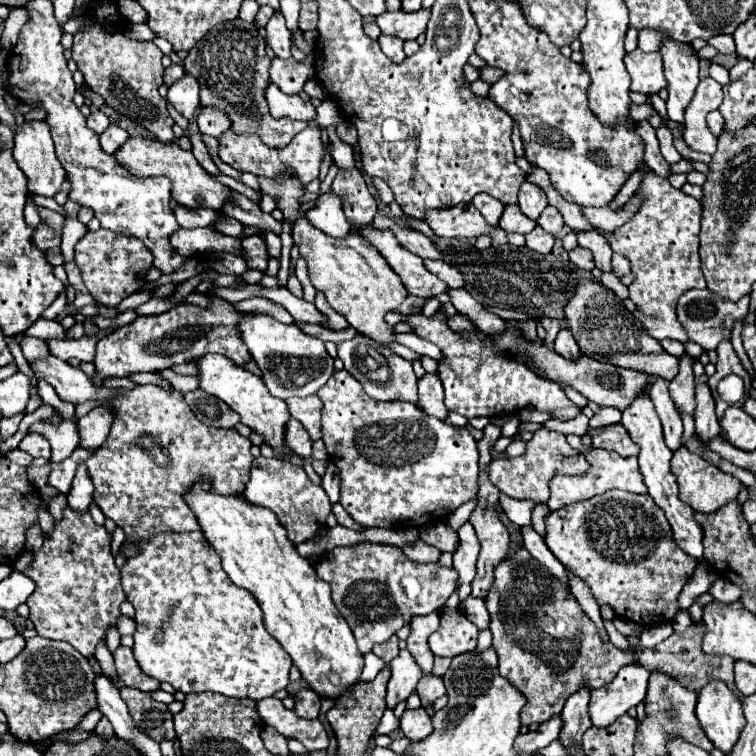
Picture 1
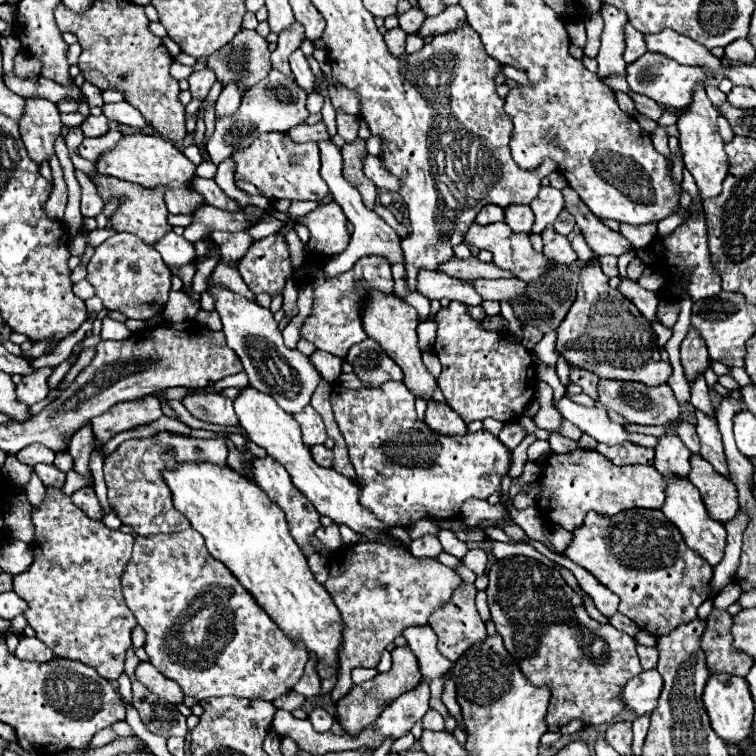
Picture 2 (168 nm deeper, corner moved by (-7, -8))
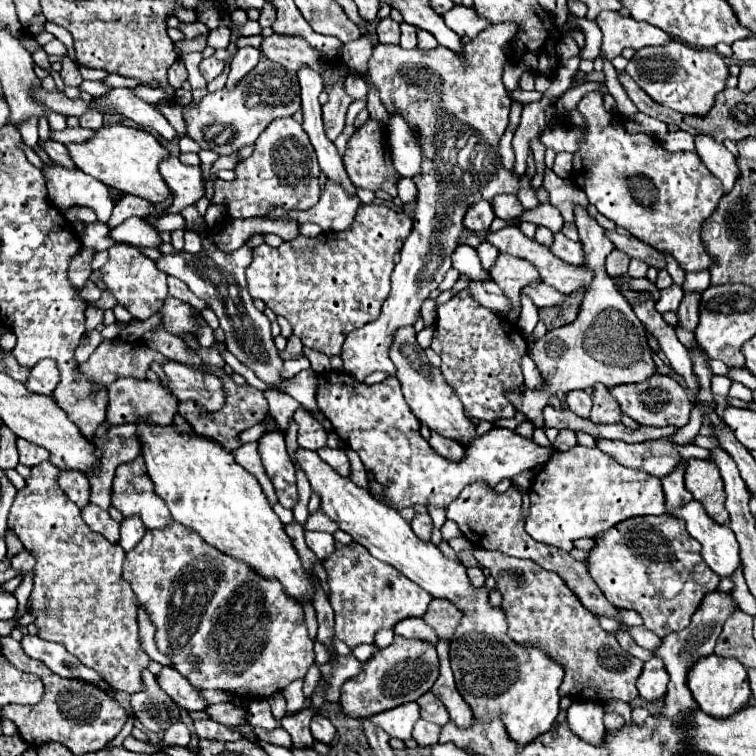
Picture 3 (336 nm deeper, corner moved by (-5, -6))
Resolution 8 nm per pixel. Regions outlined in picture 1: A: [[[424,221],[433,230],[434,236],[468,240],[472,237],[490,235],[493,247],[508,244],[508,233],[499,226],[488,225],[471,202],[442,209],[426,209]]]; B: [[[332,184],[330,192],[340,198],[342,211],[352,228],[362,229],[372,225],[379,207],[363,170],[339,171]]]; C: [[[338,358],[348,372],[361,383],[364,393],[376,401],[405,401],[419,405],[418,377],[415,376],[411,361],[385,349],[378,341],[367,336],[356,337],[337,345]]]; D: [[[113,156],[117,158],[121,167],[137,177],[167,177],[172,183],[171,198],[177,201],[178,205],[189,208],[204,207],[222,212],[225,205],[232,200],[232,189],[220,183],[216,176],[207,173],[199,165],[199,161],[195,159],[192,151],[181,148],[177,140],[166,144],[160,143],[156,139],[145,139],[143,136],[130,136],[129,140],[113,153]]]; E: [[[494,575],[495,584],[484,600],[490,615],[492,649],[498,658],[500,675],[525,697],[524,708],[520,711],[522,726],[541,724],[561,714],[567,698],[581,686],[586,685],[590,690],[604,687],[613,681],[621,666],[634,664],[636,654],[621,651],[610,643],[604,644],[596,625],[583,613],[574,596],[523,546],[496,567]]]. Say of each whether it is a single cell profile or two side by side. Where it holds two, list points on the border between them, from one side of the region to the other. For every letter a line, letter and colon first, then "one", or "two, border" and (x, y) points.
A: one
B: one
C: one
D: one
E: one

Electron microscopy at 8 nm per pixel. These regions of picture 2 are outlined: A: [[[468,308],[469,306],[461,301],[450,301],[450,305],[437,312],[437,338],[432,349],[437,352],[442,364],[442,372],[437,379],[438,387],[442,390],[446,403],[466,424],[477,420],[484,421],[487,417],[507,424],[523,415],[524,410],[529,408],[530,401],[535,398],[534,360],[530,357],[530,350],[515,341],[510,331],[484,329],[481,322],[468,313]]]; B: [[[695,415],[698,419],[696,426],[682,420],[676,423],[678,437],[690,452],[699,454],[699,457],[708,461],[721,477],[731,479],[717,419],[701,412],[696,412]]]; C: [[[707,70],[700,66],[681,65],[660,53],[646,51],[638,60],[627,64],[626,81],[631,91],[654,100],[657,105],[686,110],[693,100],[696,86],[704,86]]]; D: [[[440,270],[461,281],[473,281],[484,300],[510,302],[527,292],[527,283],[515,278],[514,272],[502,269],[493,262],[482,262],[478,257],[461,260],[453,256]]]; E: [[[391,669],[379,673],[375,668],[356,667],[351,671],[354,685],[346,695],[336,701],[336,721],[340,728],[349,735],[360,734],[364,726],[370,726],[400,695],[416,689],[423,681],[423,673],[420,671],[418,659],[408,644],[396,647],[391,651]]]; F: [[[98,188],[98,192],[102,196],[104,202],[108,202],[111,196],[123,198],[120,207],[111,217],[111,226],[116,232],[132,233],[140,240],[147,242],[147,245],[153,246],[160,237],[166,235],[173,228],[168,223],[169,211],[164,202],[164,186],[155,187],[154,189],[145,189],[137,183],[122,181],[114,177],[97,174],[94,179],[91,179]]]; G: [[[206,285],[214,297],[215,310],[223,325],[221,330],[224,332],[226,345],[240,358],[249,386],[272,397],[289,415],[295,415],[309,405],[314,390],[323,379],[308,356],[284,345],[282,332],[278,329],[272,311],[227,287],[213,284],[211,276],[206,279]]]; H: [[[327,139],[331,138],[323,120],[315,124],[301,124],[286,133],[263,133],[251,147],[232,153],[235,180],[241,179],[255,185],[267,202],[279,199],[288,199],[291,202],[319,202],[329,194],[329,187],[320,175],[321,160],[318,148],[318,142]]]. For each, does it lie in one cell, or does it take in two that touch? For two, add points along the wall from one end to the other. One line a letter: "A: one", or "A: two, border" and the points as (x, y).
A: one
B: two, border (695, 426), (694, 428), (699, 440), (699, 453)
C: one
D: two, border (514, 278), (500, 277), (472, 280)
E: two, border (379, 673), (371, 679), (354, 684)
F: one
G: one
H: two, border (287, 132), (294, 141), (304, 142), (311, 140), (317, 142)

